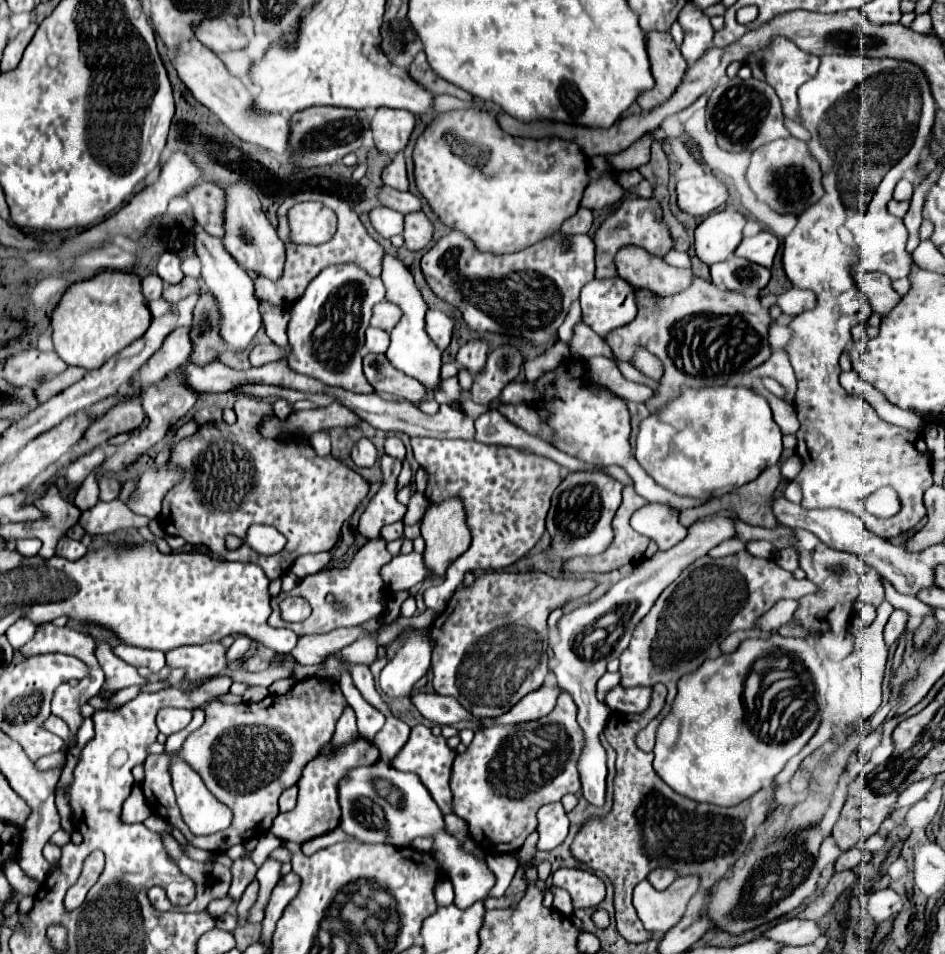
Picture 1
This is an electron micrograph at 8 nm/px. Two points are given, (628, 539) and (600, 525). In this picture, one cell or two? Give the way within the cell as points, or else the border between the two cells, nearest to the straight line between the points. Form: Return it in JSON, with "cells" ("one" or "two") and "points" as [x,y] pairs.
{"cells":"two","points":[[565,562],[575,557],[601,554],[612,543],[612,520],[622,503],[623,487]]}

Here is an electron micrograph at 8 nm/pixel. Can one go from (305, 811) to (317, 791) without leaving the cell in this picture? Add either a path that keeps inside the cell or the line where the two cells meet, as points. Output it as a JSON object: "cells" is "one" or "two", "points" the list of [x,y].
{"cells":"one","points":[[312,801]]}

